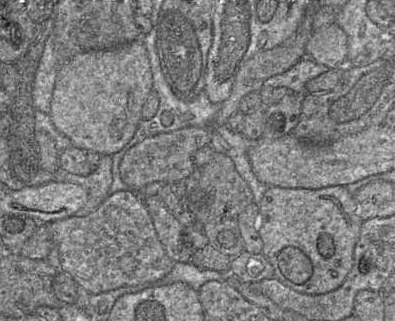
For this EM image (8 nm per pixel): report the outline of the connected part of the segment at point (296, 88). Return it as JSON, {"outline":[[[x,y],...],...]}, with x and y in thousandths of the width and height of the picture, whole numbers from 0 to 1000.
{"outline":[[[775,168],[719,227],[694,234],[668,252],[668,271],[724,271],[744,293],[770,296],[775,259],[830,221],[833,212],[808,199]]]}

